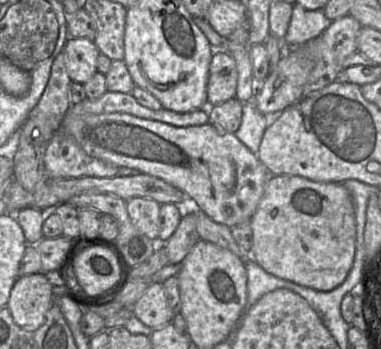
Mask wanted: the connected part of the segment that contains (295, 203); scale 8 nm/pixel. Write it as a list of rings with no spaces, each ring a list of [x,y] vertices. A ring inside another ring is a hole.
[[[270,174],[250,223],[253,232],[251,259],[277,278],[326,292],[340,286],[353,266],[356,252],[354,206],[350,193],[341,183]]]

